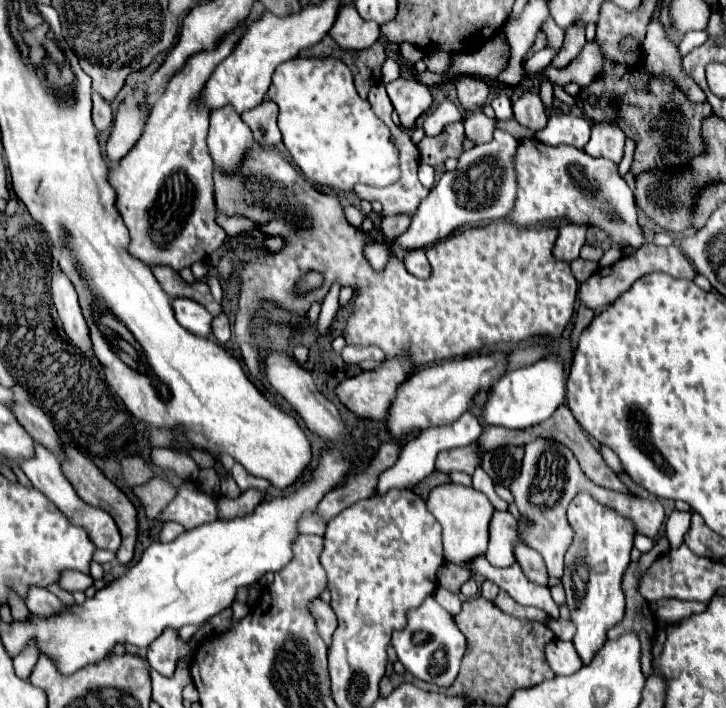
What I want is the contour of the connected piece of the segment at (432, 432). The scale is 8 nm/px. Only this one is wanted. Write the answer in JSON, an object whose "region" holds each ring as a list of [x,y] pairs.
{"region":[[[466,412],[462,414],[458,420],[454,420],[452,424],[446,424],[446,426],[434,426],[434,428],[424,428],[416,438],[408,440],[398,462],[394,464],[394,468],[388,468],[382,476],[380,476],[380,482],[378,482],[378,494],[382,492],[388,492],[390,488],[404,488],[408,484],[418,484],[420,480],[424,480],[426,476],[430,476],[434,472],[434,462],[436,462],[436,456],[438,452],[442,450],[450,450],[450,448],[458,448],[458,446],[468,446],[472,442],[476,442],[482,434],[482,426],[478,424],[478,420]]]}

